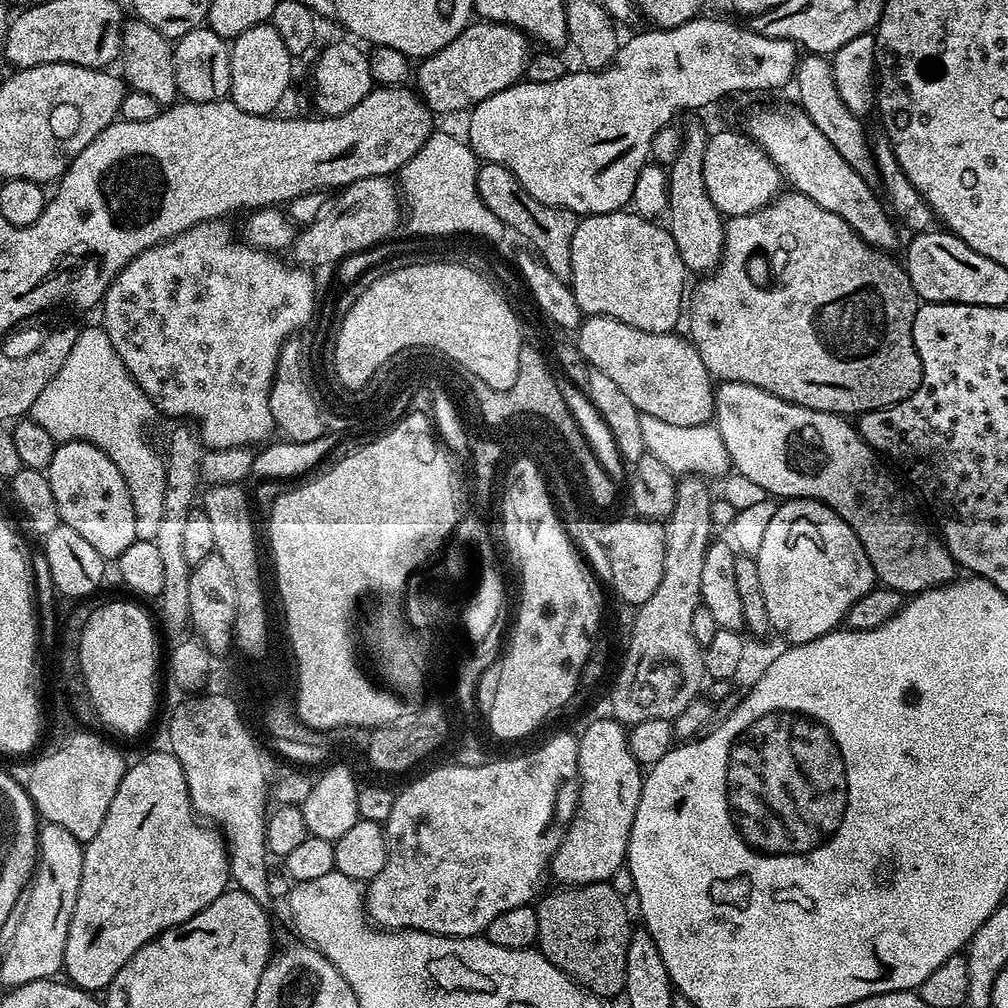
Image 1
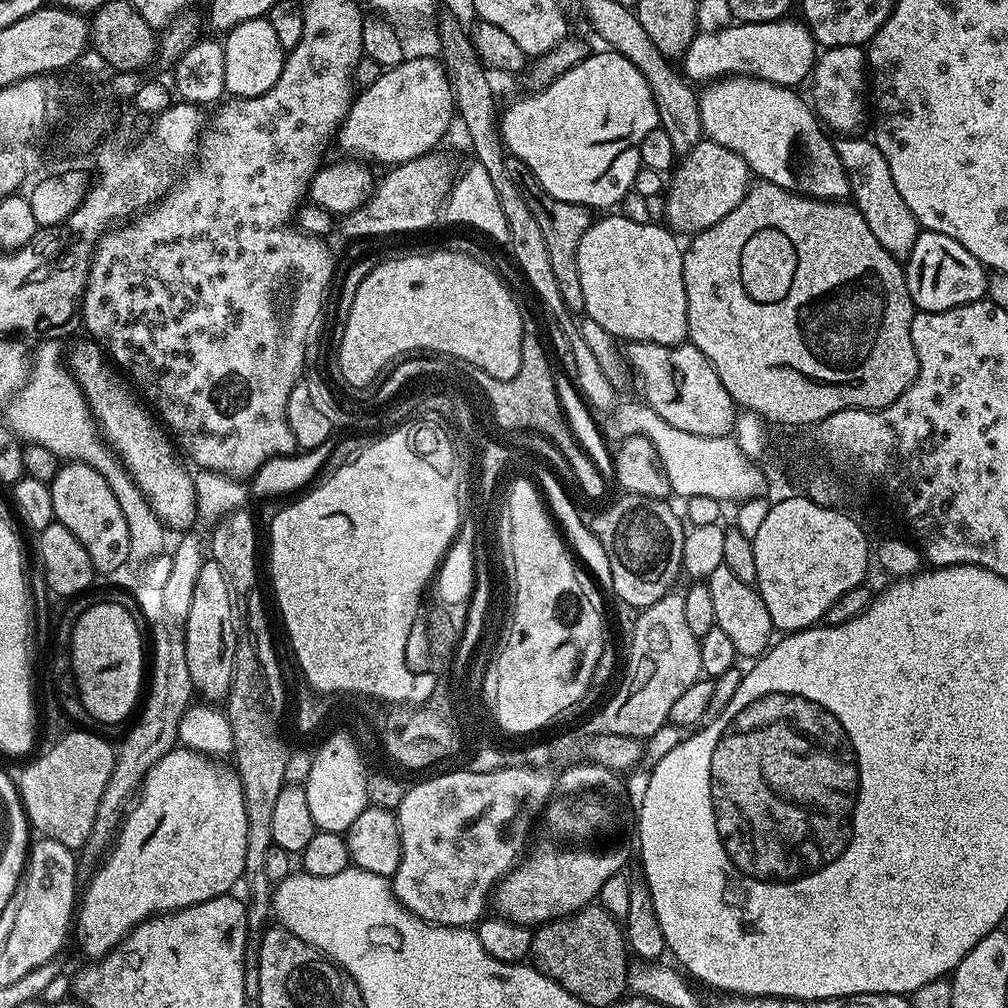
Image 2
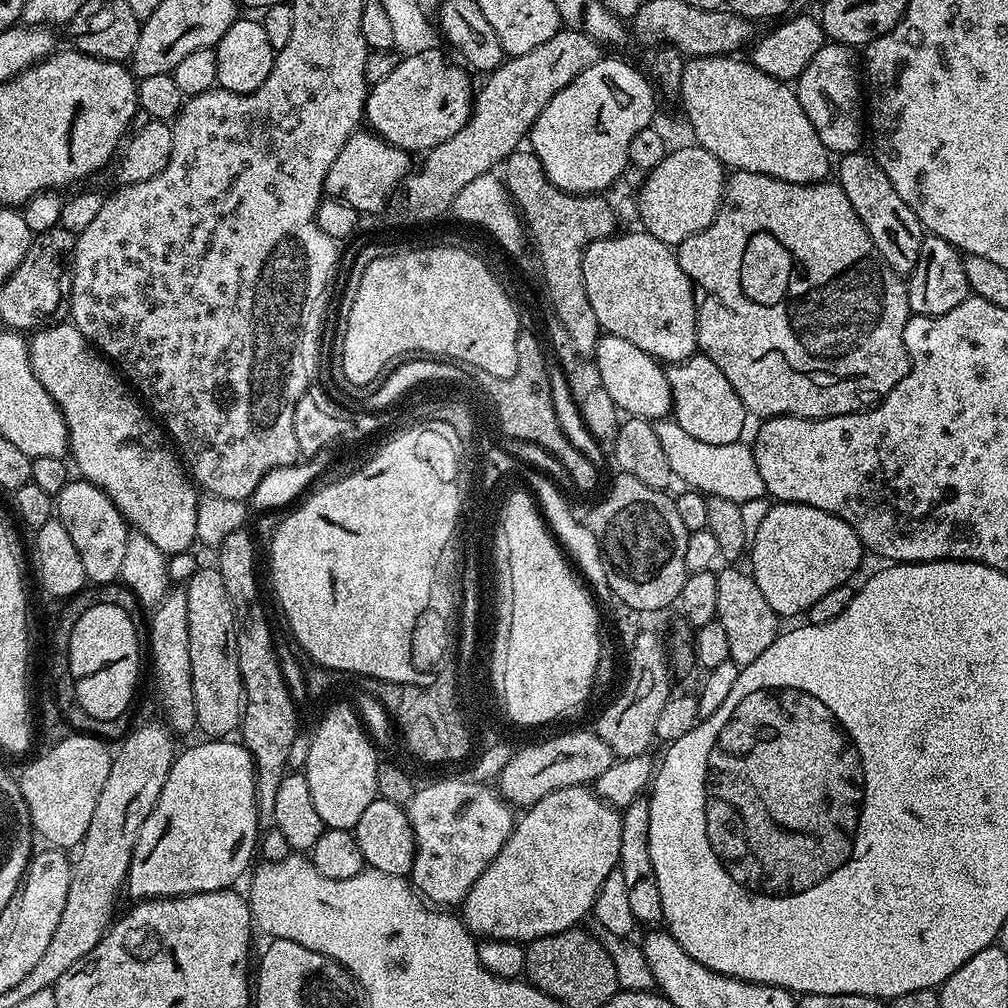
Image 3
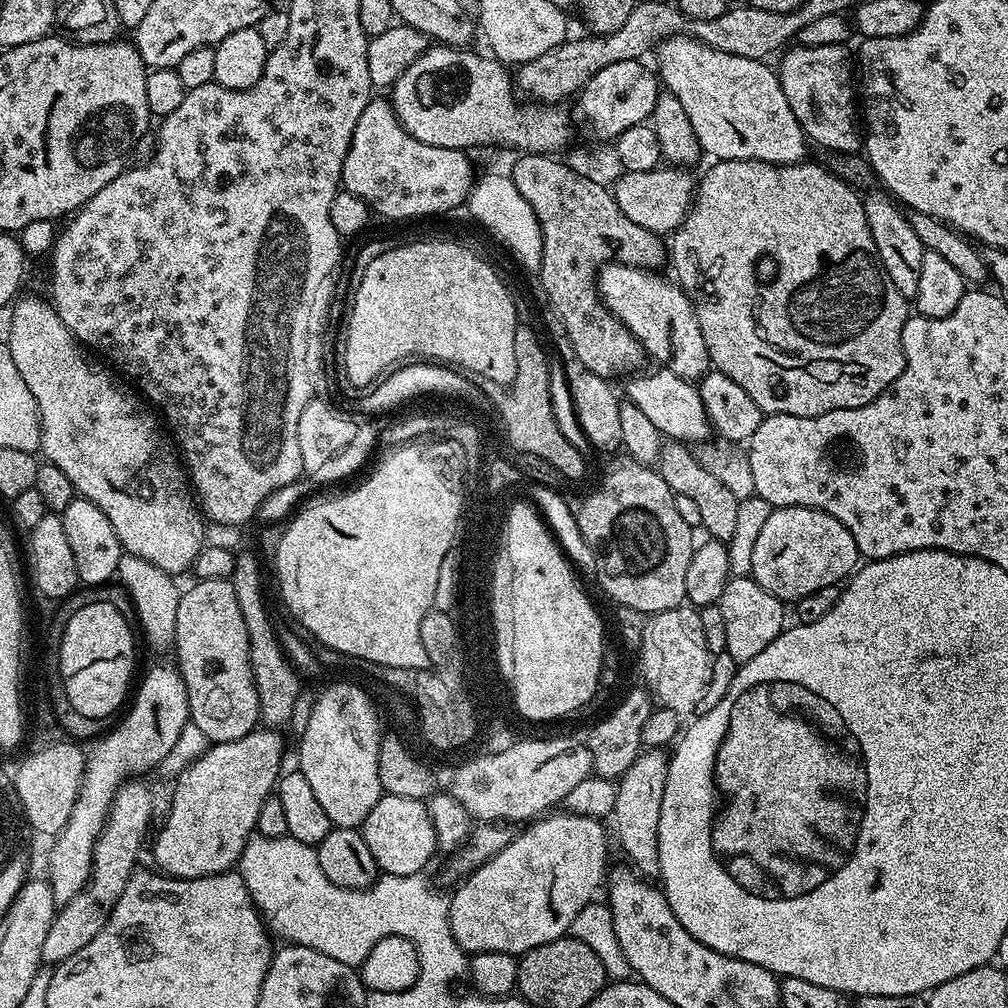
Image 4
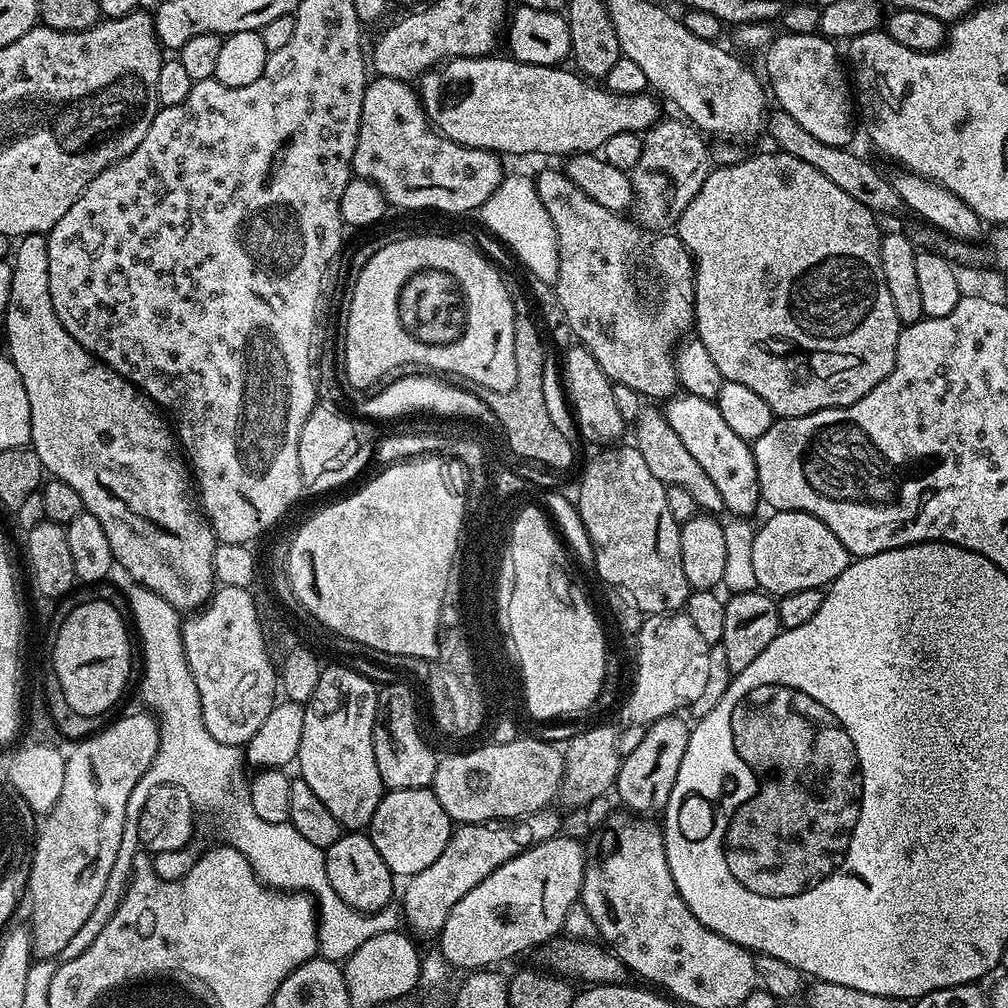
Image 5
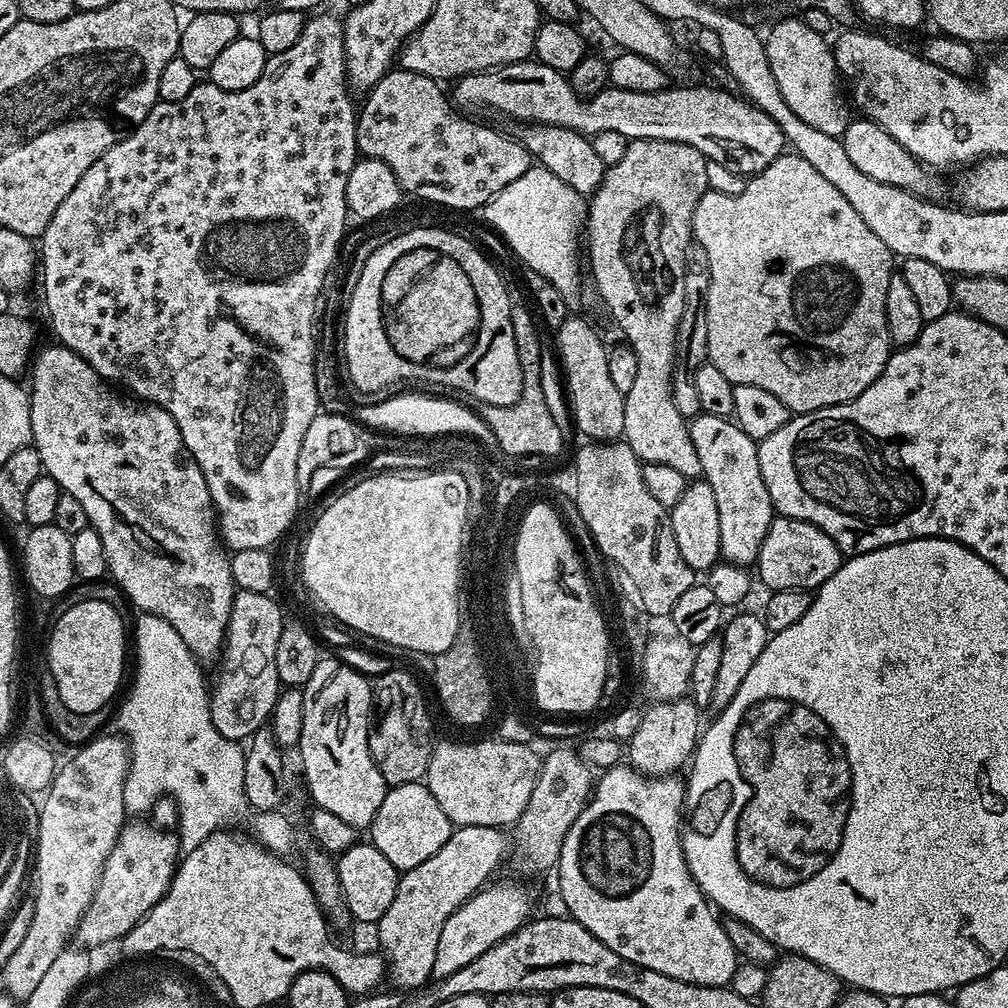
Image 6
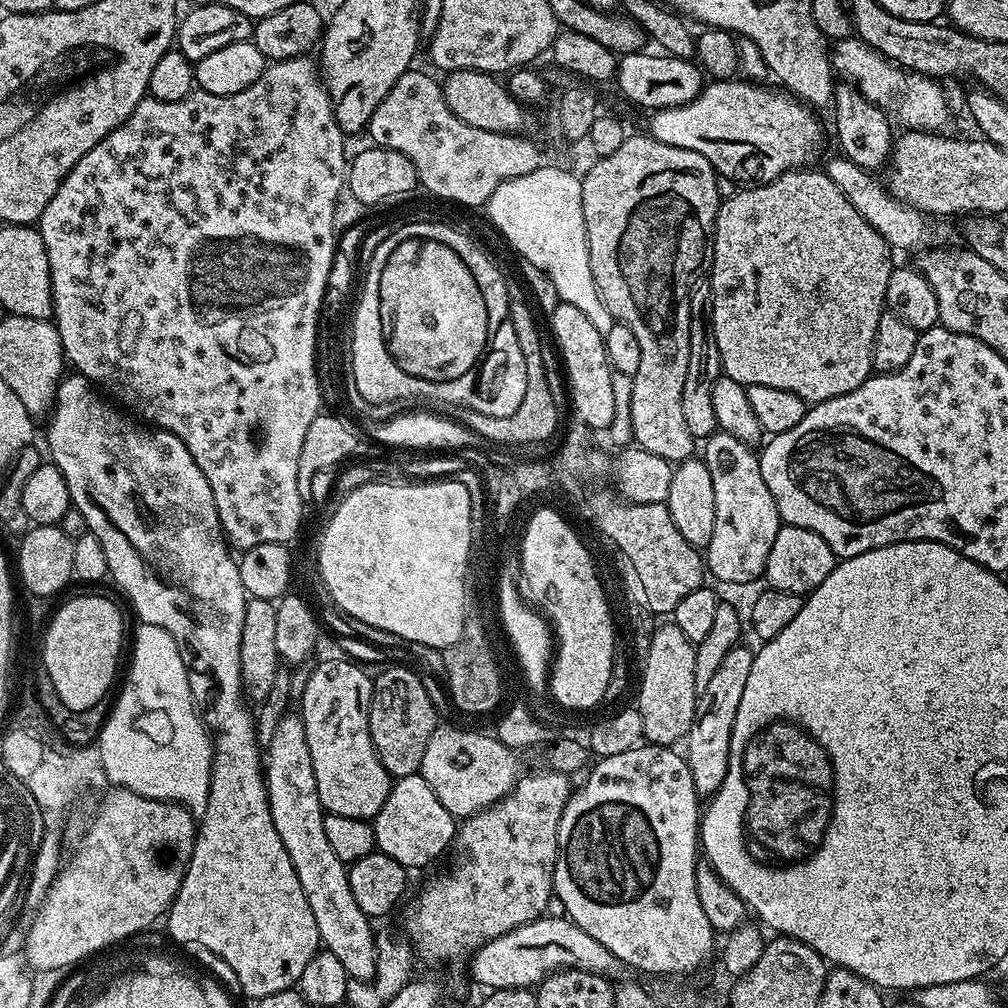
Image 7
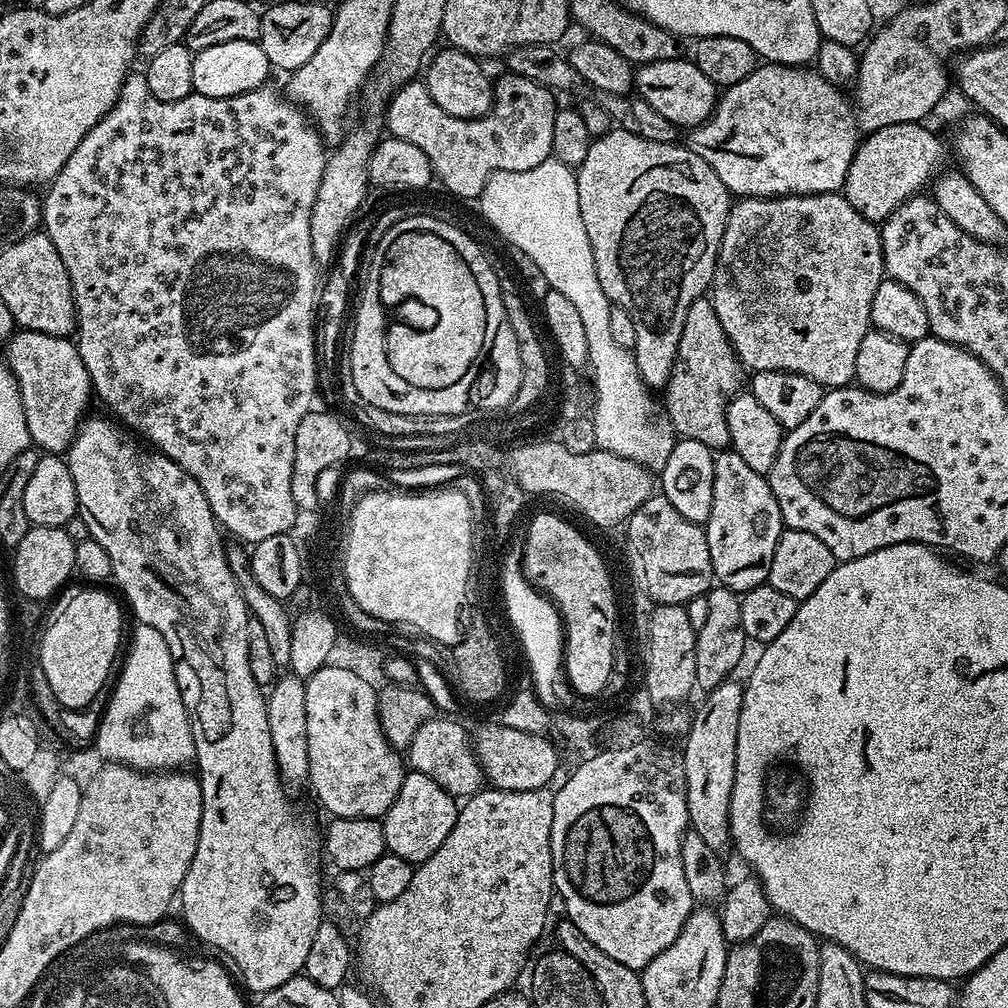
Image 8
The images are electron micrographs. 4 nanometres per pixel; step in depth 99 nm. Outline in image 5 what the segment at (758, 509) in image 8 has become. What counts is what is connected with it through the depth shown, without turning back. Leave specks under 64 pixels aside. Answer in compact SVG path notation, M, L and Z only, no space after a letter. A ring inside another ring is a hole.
M680 394L669 399L667 404L668 408L663 409L664 417L670 422L670 426L674 426L674 434L682 438L682 446L686 446L690 455L702 465L702 470L710 474L710 482L714 482L718 494L722 494L725 509L733 517L751 517L751 512L762 504L756 459L752 453L753 445L738 438L738 434L730 430L726 418L722 418L713 401Z

